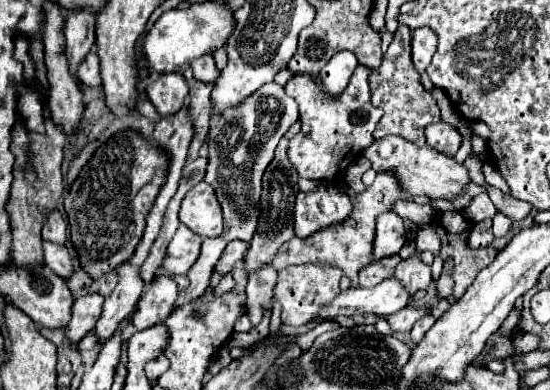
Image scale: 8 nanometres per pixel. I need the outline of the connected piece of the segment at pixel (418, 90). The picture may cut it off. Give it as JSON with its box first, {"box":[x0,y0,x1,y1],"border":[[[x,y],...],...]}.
{"box":[370,24,440,144],"border":[[[400,24],[394,32],[394,40],[388,46],[386,54],[382,56],[382,64],[370,72],[370,90],[372,90],[372,104],[380,110],[384,110],[384,116],[376,124],[374,138],[384,136],[400,136],[406,138],[412,144],[424,144],[424,130],[428,124],[440,122],[440,110],[430,96],[428,90],[420,84],[420,74],[412,64],[410,58],[410,28]]]}

